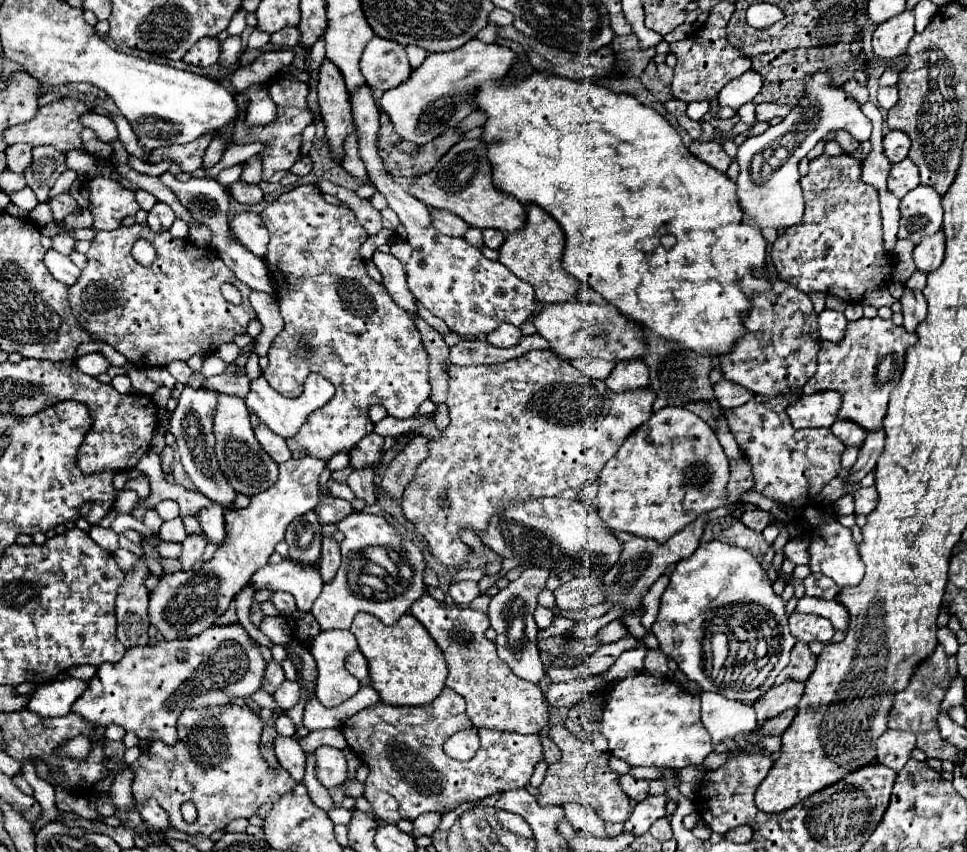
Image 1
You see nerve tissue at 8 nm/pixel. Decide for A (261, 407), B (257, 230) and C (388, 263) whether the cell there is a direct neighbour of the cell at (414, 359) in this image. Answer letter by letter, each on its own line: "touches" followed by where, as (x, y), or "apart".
A: touches (300, 394)
B: touches (268, 233)
C: touches (394, 300)

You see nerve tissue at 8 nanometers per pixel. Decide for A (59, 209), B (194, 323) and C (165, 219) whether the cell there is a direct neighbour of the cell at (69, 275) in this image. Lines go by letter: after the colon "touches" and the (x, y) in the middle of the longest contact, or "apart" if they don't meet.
A: apart
B: touches (76, 279)
C: apart

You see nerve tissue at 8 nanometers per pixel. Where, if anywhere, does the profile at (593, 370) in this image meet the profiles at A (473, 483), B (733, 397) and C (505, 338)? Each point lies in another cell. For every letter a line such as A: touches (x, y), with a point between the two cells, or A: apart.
A: touches (585, 374)
B: apart
C: apart

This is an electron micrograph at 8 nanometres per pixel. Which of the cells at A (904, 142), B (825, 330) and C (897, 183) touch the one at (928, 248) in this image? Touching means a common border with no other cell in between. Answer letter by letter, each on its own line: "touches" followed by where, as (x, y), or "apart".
A: apart
B: apart
C: apart

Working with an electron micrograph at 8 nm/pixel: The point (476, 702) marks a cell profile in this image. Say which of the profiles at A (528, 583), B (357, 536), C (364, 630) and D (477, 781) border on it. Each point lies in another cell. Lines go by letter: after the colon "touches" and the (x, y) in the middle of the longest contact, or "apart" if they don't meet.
A: touches (510, 667)
B: touches (416, 599)
C: touches (434, 642)
D: touches (464, 700)

